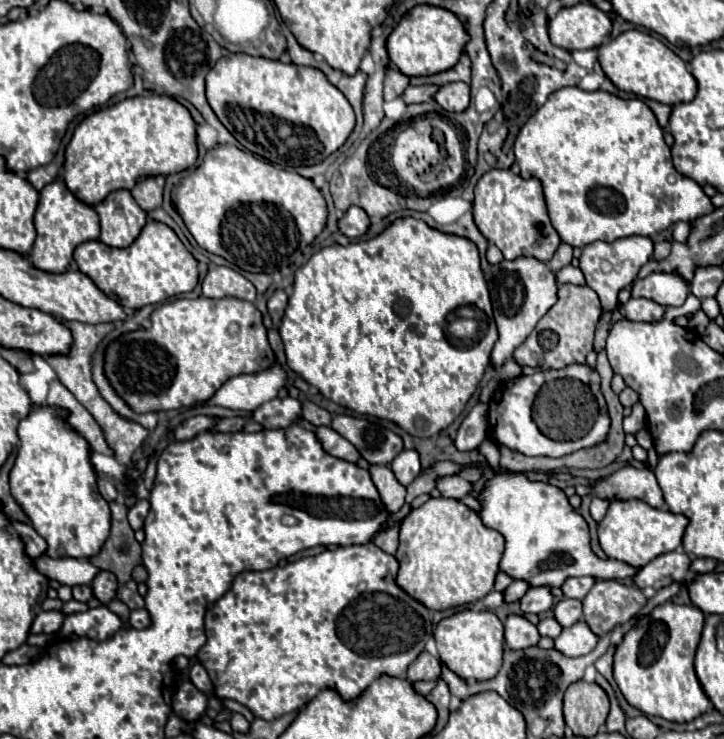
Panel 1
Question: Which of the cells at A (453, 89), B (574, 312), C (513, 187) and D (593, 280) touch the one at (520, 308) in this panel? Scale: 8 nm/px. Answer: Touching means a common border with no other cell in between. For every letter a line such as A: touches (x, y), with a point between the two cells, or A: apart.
A: apart
B: touches (537, 321)
C: touches (527, 256)
D: apart

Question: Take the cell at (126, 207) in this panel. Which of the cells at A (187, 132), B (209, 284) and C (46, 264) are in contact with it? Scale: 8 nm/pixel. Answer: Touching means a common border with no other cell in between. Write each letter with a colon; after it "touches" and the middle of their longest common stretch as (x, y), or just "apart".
A: touches (110, 192)
B: apart
C: touches (98, 221)

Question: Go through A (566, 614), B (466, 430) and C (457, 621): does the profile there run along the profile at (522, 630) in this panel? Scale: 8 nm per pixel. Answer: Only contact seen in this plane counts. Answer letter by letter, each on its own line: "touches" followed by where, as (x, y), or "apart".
A: apart
B: apart
C: touches (503, 634)

